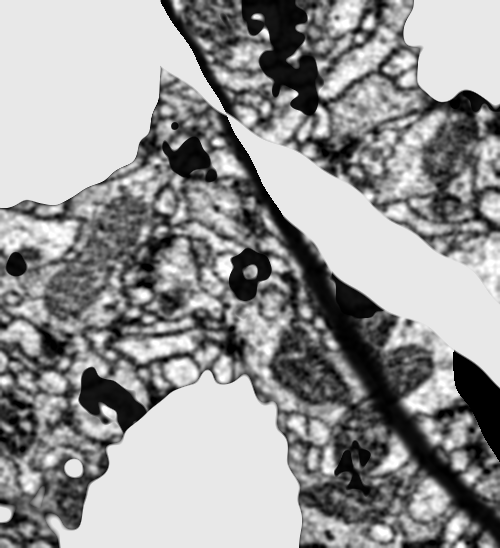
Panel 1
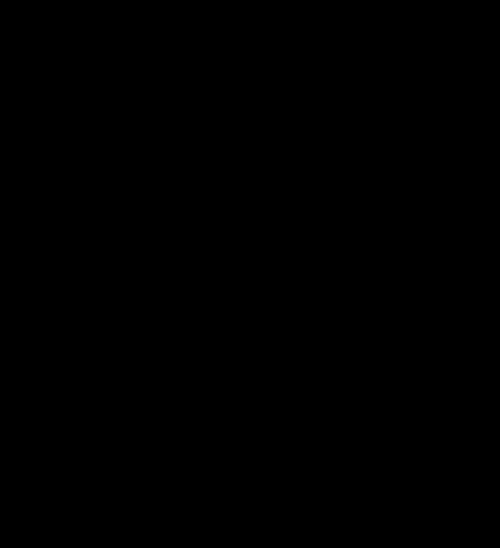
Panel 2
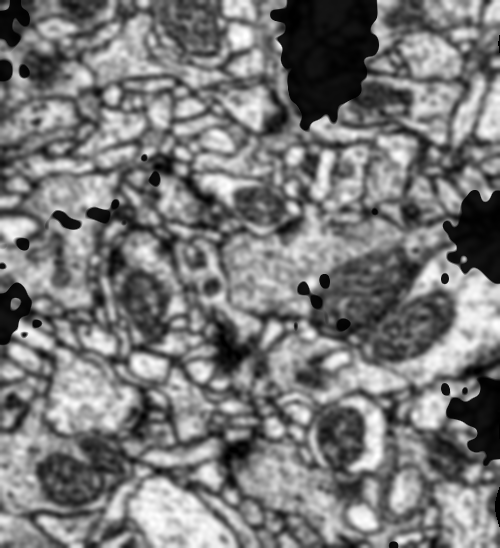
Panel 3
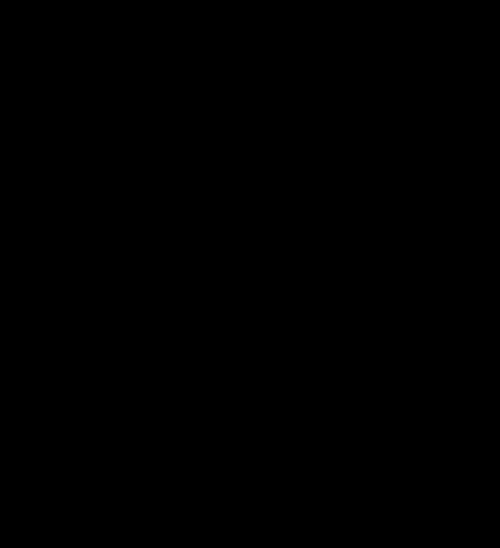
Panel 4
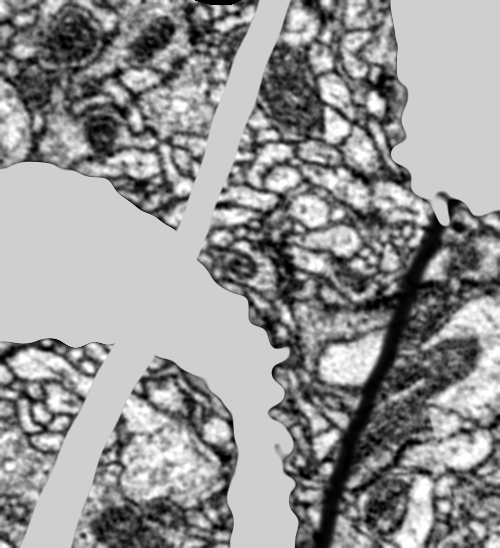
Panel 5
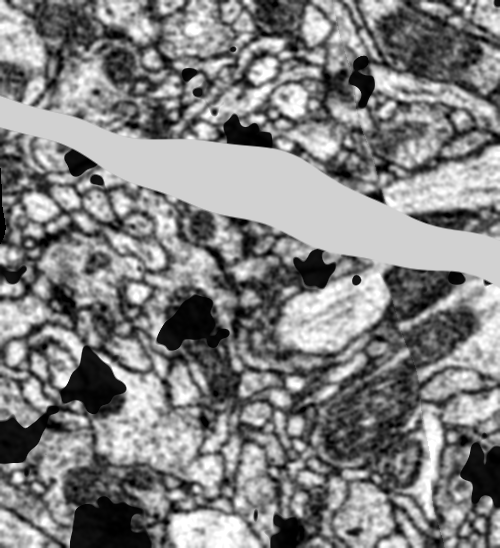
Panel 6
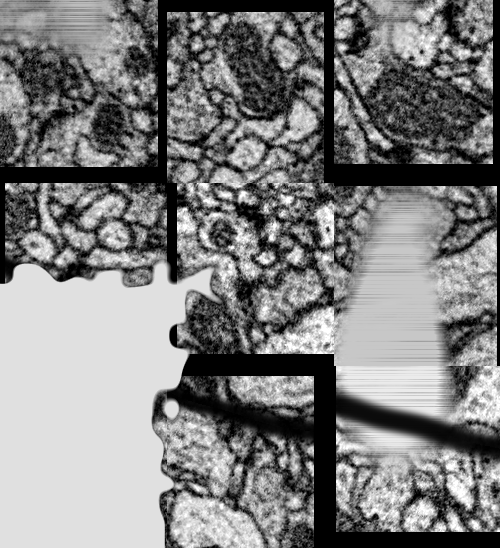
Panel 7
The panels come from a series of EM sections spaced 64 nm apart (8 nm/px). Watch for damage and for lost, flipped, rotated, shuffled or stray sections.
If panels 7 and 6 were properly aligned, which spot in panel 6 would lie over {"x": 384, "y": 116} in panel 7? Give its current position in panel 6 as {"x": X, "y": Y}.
{"x": 386, "y": 43}

